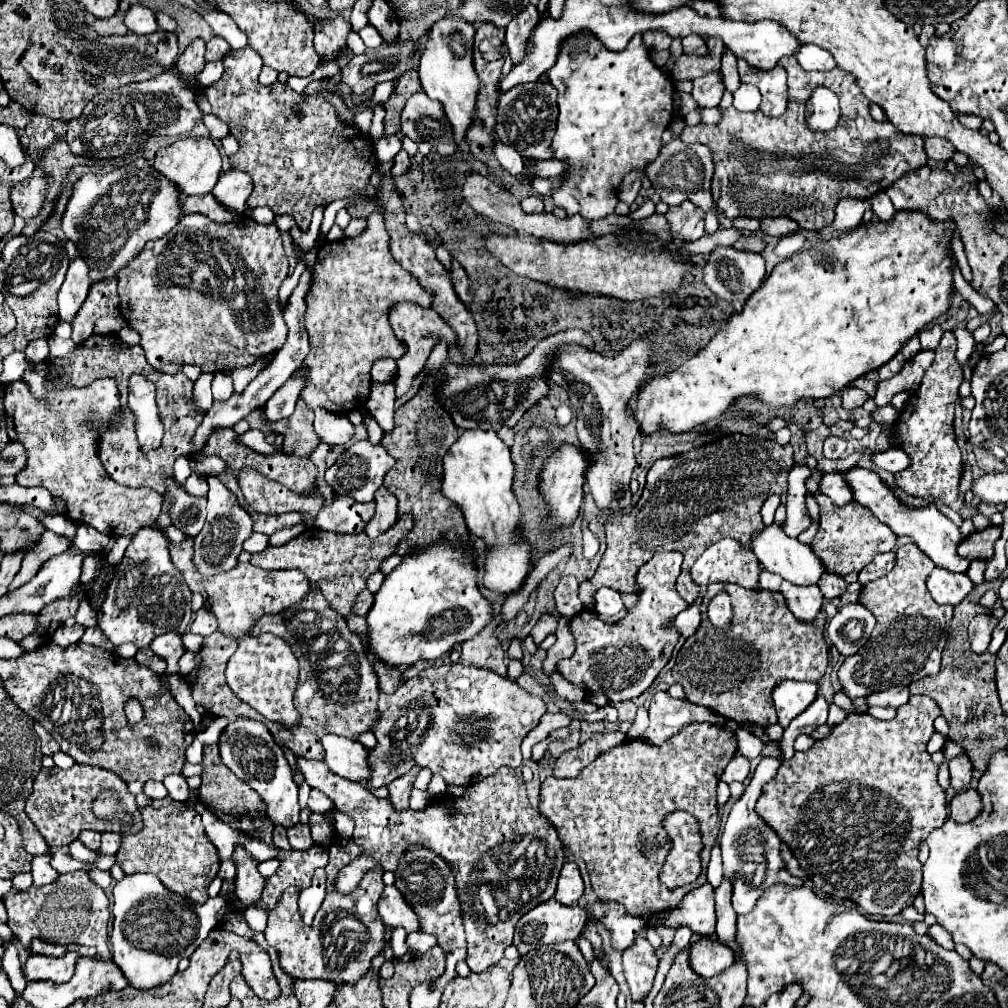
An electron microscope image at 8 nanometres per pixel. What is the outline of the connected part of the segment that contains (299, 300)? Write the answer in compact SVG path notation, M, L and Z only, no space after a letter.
M305 270L299 278L299 284L297 288L293 290L291 298L289 298L289 304L285 308L285 322L287 322L287 328L289 328L289 334L287 334L287 342L279 348L279 352L275 354L273 362L263 370L259 372L259 376L255 380L249 382L249 386L237 394L233 392L233 396L229 400L223 400L223 402L213 402L213 406L209 408L209 412L205 414L201 426L197 428L195 432L195 450L201 450L203 444L207 442L207 432L211 432L211 428L217 428L217 426L235 426L239 420L243 420L247 414L251 414L253 410L259 410L259 408L265 408L267 400L291 378L291 374L303 364L307 352L309 352L309 340L307 340L307 332L303 328L303 312L305 312L305 294L307 294L307 288L311 286L311 272Z

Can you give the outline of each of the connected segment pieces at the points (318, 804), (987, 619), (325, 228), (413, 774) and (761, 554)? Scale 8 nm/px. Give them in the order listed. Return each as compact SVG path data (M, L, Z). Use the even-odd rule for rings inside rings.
M311 790L311 796L309 796L307 806L309 806L313 812L327 812L327 810L331 808L331 804L333 804L333 802L331 802L323 792Z
M981 614L981 616L975 616L971 622L969 622L969 642L971 642L971 650L973 652L985 652L989 642L991 642L991 632L993 628L997 626L997 618L995 616L989 616L989 614Z
M353 199L335 200L325 208L318 239L326 239L325 236L335 224L337 212L343 208L346 208L349 204L353 204L353 202Z
M415 766L415 768L411 768L409 772L405 772L403 776L395 778L395 780L387 786L387 790L389 790L389 802L391 802L391 806L393 806L397 812L409 808L409 792L413 790L413 782L415 782L419 770L421 770L421 768Z
M771 524L763 532L755 534L751 550L755 552L755 556L759 558L759 562L765 566L765 570L779 574L783 580L787 580L787 582L791 582L795 586L817 584L819 578L821 578L821 574L825 572L823 564L819 562L819 556L815 556L815 552L807 544L799 542L797 538L789 538L781 530L781 526L777 526L777 524Z

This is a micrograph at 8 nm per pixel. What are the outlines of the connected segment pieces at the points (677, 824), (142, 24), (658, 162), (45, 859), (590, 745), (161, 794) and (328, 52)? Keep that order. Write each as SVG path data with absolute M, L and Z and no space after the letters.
M673 812L665 820L673 848L663 864L661 880L667 888L691 884L701 874L701 830L699 820L687 812Z
M135 4L135 6L131 6L127 10L127 14L125 14L125 26L133 34L151 34L151 32L159 30L153 10L149 10L143 4Z
M675 138L669 146L665 146L661 150L661 154L649 162L641 172L643 176L649 178L651 186L655 188L655 192L659 194L661 202L669 204L669 206L677 206L683 200L691 200L695 206L699 206L701 210L715 210L719 224L723 228L731 228L731 220L725 218L725 214L715 206L715 200L711 196L711 178L713 178L713 160L711 160L711 152L703 146L703 144L683 144L681 138Z
M47 854L47 856L35 856L33 858L33 870L31 870L31 874L33 874L33 884L35 886L49 884L51 880L55 880L55 876L59 876L53 870L53 866L49 864L49 860L51 860L51 854Z
M609 732L609 734L595 734L591 740L583 742L581 746L563 752L555 766L553 766L553 776L555 778L575 778L579 772L591 764L601 752L607 752L607 748L621 744L625 740L625 734L621 732Z
M145 782L145 794L151 798L167 798L169 796L163 782Z
M309 16L309 20L315 28L315 50L319 52L319 56L323 56L323 60L333 60L337 52L345 48L351 24L343 16L333 18L331 22L319 22L313 16Z

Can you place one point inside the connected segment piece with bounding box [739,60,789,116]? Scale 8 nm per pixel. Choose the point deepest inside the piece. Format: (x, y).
(773, 83)

